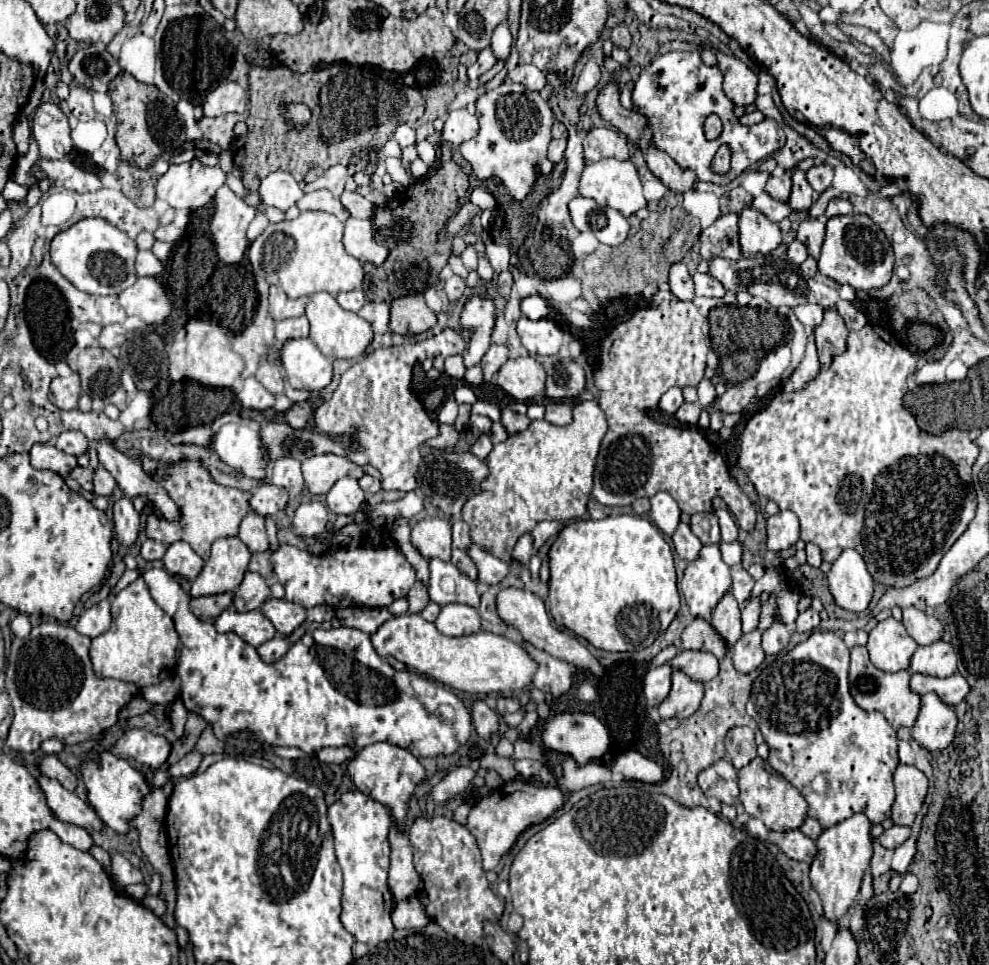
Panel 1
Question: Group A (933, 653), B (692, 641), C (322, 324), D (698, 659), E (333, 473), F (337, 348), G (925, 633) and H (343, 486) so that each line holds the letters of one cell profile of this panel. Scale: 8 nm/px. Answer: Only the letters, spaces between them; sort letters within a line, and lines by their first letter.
A
B
C F
D
E
G
H

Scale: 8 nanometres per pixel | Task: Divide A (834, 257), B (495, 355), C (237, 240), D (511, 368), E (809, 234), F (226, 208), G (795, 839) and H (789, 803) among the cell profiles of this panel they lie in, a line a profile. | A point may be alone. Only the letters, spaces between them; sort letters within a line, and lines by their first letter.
A
B
C F
D
E
G
H

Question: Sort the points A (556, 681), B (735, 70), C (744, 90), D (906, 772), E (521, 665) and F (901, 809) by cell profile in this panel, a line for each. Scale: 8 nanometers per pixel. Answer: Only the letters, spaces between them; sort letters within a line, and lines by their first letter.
A
B C
D F
E

